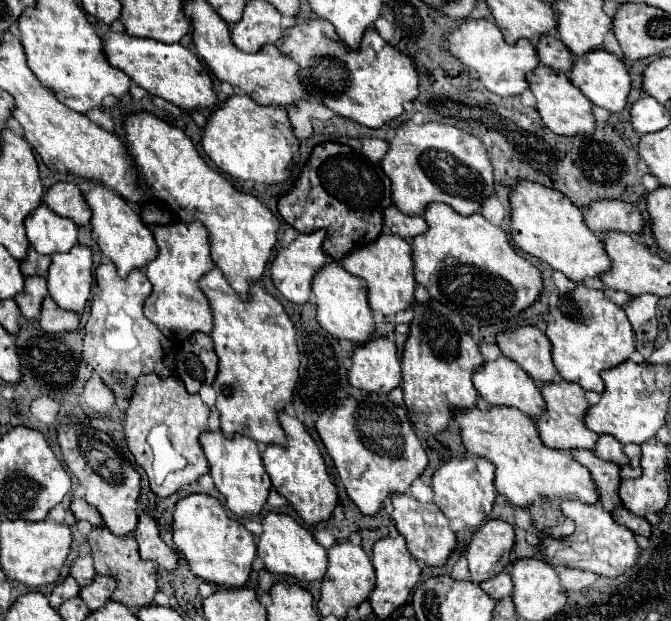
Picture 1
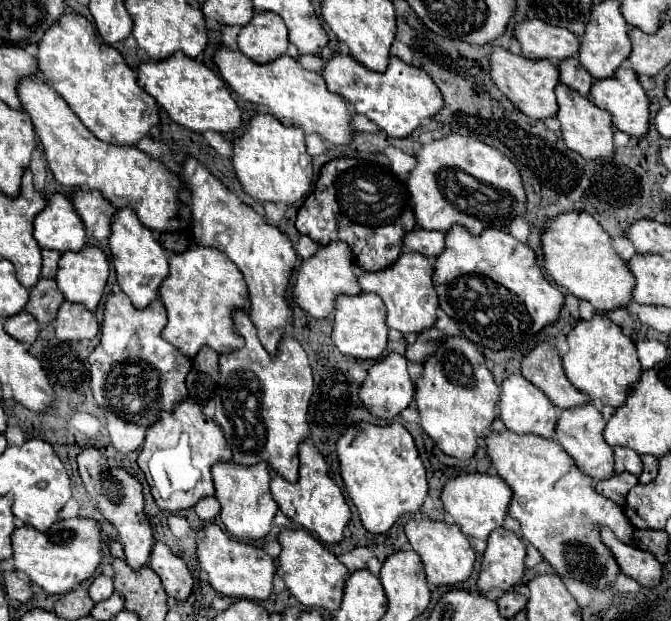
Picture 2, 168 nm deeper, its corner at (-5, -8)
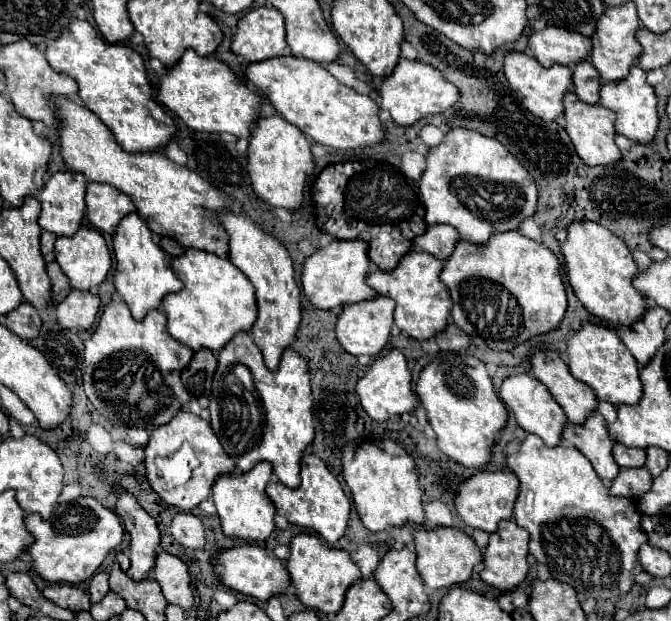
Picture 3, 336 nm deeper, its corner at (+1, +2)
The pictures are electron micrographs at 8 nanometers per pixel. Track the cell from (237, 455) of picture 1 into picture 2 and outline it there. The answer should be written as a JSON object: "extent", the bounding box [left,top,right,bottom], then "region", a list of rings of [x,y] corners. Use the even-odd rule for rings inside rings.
{"extent":[212,462,278,540],"region":[[[218,462],[212,468],[212,476],[214,476],[214,486],[216,486],[216,500],[222,506],[220,518],[226,526],[226,530],[242,540],[260,540],[264,536],[270,534],[272,530],[272,520],[274,514],[278,512],[278,504],[274,502],[272,494],[270,494],[270,472],[268,472],[268,464],[260,462],[254,466],[238,466],[232,462]]]}

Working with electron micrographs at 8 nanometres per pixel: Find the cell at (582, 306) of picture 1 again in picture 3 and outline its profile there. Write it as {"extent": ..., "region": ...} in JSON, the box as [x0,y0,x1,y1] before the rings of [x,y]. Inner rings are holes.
{"extent":[566,322,642,406],"region":[[[584,322],[580,330],[570,336],[566,356],[570,374],[580,382],[588,384],[598,400],[606,400],[614,406],[636,404],[640,400],[642,384],[638,378],[638,364],[614,328],[598,322]]]}

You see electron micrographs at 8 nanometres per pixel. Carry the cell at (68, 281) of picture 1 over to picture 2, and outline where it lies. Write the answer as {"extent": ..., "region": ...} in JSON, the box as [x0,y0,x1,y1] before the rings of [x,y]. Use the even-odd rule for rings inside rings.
{"extent":[56,246,110,310],"region":[[[84,246],[80,252],[64,252],[56,282],[68,302],[84,304],[96,310],[104,296],[110,264],[106,254],[96,246]]]}

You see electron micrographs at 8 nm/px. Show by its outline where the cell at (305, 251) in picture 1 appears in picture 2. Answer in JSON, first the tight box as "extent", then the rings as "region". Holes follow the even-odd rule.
{"extent":[292,242,362,318],"region":[[[330,242],[328,246],[320,248],[310,260],[304,260],[300,264],[300,270],[296,274],[296,284],[292,288],[296,304],[314,318],[328,318],[334,312],[334,302],[338,296],[342,294],[356,296],[362,292],[356,280],[354,266],[356,266],[356,260],[348,244]]]}

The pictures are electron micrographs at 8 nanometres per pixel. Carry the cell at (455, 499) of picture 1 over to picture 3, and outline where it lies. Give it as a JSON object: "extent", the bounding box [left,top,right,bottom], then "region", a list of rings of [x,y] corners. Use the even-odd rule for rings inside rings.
{"extent":[454,470,520,532],"region":[[[480,470],[480,472],[472,474],[470,478],[466,478],[458,484],[454,506],[456,506],[460,518],[466,526],[480,528],[484,532],[494,532],[502,518],[512,516],[512,508],[514,508],[514,502],[516,502],[516,496],[518,496],[518,486],[520,486],[520,482],[512,472]]]}

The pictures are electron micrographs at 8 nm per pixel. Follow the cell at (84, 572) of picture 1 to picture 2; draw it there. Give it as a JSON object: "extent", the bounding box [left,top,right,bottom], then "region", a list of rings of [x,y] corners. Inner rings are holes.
{"extent":[88,574,114,602],"region":[[[104,574],[96,576],[88,592],[90,592],[90,598],[92,598],[94,602],[100,602],[100,600],[106,600],[106,598],[110,598],[110,596],[112,596],[112,592],[114,592],[112,578],[108,578],[108,576],[104,576]]]}

